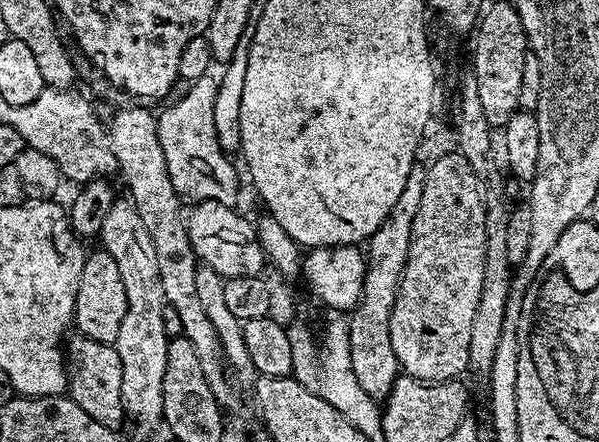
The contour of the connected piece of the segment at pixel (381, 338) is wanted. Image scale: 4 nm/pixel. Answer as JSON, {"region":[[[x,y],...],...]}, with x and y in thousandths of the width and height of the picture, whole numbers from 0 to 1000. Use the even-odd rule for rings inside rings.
{"region":[[[693,362],[681,389],[681,407],[674,407],[674,434],[668,434],[661,462],[654,462],[654,480],[648,480],[634,516],[616,538],[604,681],[591,695],[581,719],[588,833],[593,835],[594,857],[599,860],[604,878],[618,898],[629,905],[643,903],[668,844],[664,808],[661,796],[654,796],[651,717],[664,667],[664,636],[671,629],[671,609],[681,579],[688,498],[694,498],[694,477],[701,471],[701,452],[708,446],[713,382],[710,364],[705,369],[705,362]]]}

